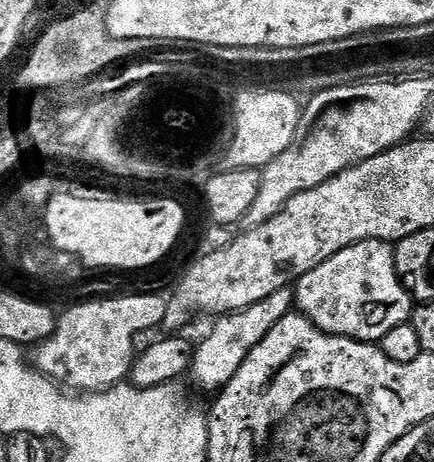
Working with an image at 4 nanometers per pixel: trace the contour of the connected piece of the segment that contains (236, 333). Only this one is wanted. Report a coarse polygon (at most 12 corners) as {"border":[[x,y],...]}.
{"border":[[293,289],[221,315],[190,369],[219,393],[293,308]]}

